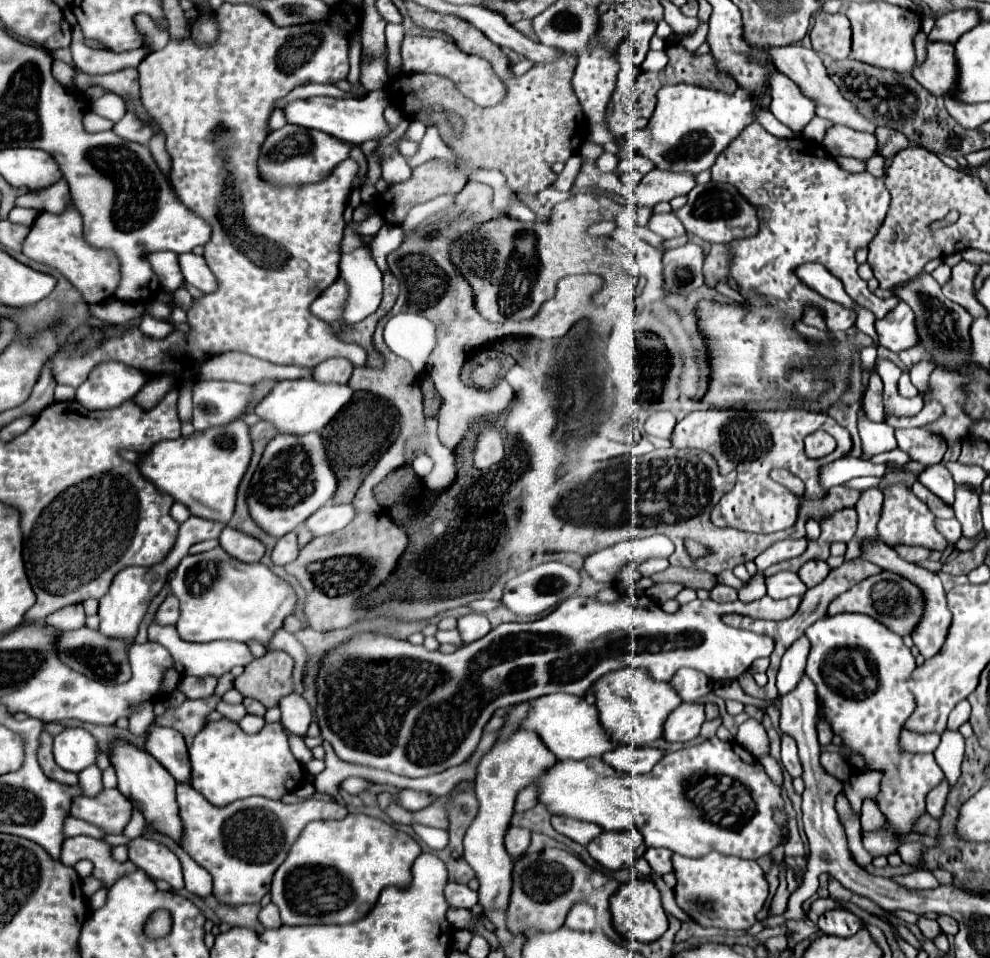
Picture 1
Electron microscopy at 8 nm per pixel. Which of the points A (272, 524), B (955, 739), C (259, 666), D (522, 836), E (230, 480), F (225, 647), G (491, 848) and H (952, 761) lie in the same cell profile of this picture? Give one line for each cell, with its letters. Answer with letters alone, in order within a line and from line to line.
A
B H
C
D
E
F
G

